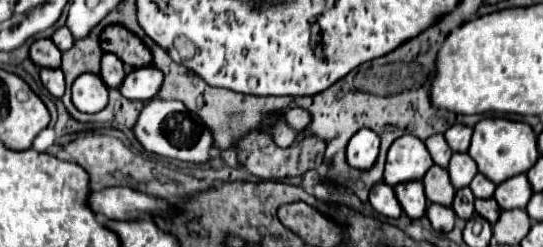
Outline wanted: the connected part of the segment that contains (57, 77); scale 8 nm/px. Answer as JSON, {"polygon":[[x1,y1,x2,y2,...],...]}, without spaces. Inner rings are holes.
{"polygon":[[41,68,39,70,39,78,43,82,43,86,57,98,63,96,65,92,65,78,63,78,63,72,57,68,57,70,51,70,51,68]]}

